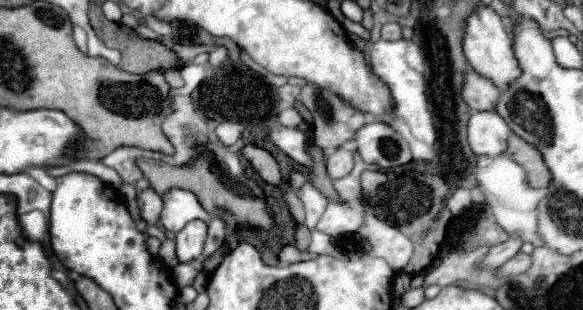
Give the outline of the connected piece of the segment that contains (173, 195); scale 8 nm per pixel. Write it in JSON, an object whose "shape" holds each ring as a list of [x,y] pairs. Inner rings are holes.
{"shape":[[[173,189],[163,195],[163,211],[161,211],[161,225],[167,231],[181,231],[189,221],[203,219],[209,221],[207,211],[201,207],[197,197],[191,191]]]}

